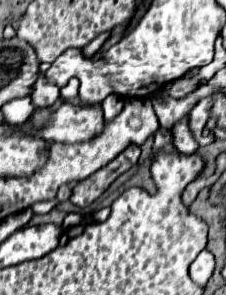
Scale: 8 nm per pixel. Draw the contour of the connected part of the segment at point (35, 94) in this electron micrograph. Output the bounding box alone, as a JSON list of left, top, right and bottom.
[31,72,59,106]

